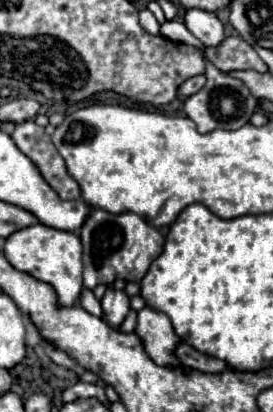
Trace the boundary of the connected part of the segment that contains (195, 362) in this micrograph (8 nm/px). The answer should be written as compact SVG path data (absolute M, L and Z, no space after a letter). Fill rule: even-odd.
M185 342L177 348L177 356L183 362L183 366L199 370L199 372L215 372L217 374L217 372L223 372L223 370L229 368L227 362L223 362L219 358L213 358L205 352L199 352L199 350L195 350L193 346L189 346Z

